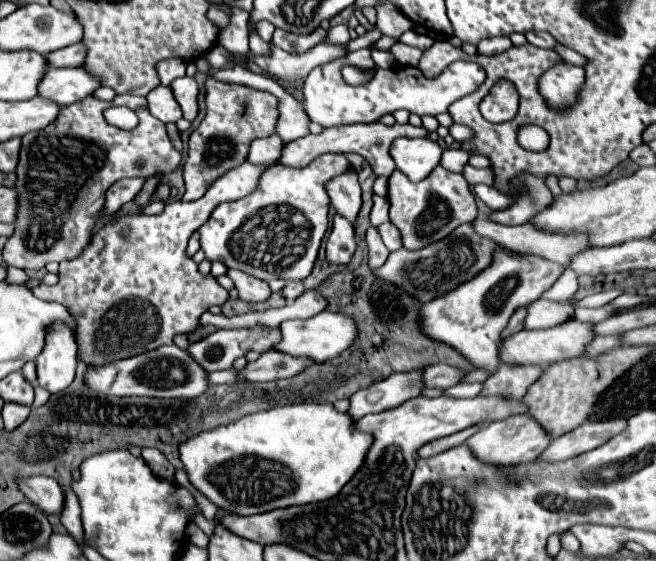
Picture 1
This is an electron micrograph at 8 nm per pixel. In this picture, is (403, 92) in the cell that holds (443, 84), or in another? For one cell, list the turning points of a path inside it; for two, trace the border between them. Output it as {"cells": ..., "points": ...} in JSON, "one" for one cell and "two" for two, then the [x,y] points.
{"cells":"one","points":[[423,92]]}

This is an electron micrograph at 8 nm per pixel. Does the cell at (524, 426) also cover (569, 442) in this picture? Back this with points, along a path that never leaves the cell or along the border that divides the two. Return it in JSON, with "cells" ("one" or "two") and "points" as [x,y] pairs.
{"cells":"two","points":[[537,460],[537,458],[540,456],[540,453],[543,453],[544,449],[548,448],[548,445],[553,441],[553,438]]}

